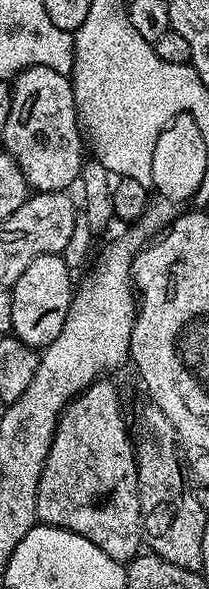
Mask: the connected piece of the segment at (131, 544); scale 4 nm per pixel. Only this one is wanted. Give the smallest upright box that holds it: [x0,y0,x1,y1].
[37,378,143,562]

